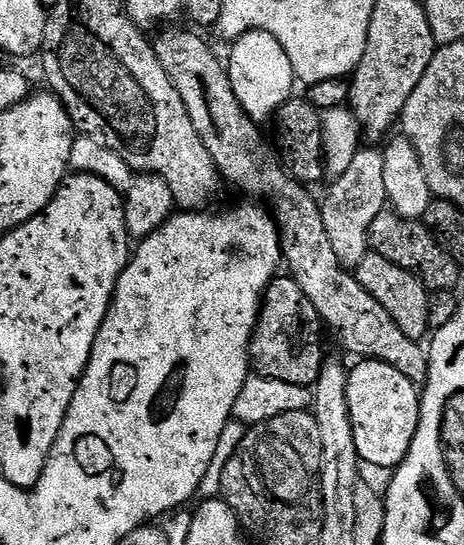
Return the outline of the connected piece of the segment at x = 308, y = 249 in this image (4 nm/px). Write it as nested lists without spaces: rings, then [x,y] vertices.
[[[171,28],[163,32],[159,37],[154,37],[153,47],[165,74],[171,76],[173,86],[177,94],[181,94],[181,100],[185,102],[185,110],[189,110],[189,116],[193,118],[193,128],[197,134],[201,134],[201,140],[205,142],[205,148],[218,166],[224,181],[232,180],[243,192],[248,192],[248,197],[262,202],[273,213],[275,223],[279,226],[279,245],[283,248],[283,260],[286,271],[301,286],[303,296],[313,303],[314,310],[320,319],[341,336],[344,346],[356,357],[385,361],[400,370],[405,378],[409,378],[415,385],[422,386],[427,382],[428,351],[418,342],[408,337],[407,334],[393,321],[385,306],[377,301],[365,290],[358,279],[347,271],[346,265],[340,262],[334,253],[333,242],[329,238],[329,232],[325,228],[322,205],[311,194],[312,189],[308,185],[299,183],[290,171],[271,153],[269,145],[263,141],[259,133],[260,125],[250,120],[245,110],[239,105],[237,94],[233,94],[231,79],[227,73],[224,61],[215,57],[215,52],[198,36],[200,33],[182,32],[179,28]]]

